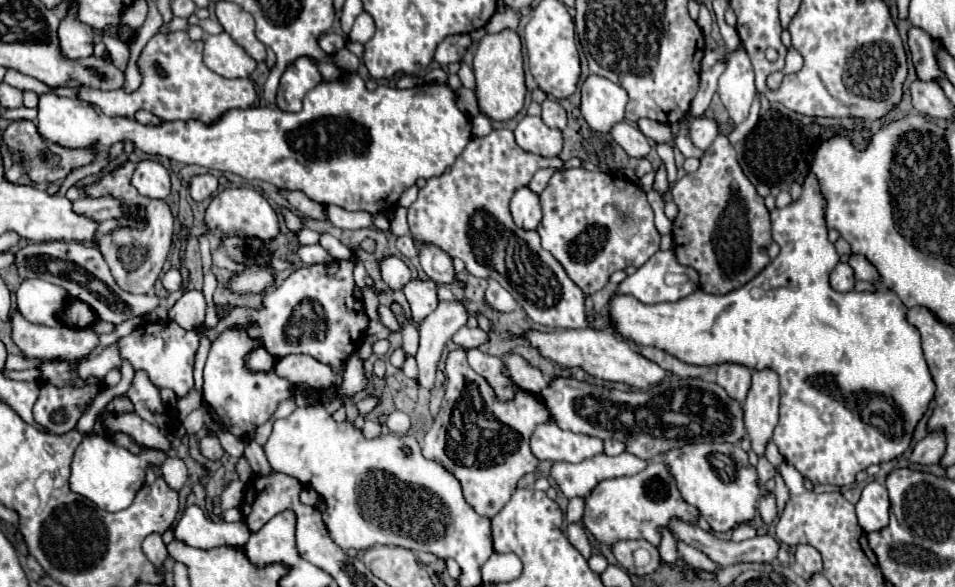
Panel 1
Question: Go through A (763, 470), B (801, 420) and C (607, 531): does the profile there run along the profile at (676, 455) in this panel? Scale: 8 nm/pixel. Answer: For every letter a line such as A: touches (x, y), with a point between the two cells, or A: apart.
A: touches (758, 480)
B: apart
C: touches (677, 487)

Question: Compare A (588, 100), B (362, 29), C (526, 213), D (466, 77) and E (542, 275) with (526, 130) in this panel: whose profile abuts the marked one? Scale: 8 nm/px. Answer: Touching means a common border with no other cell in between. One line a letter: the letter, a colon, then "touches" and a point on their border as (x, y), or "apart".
A: apart
B: apart
C: apart
D: apart
E: touches (526, 150)

